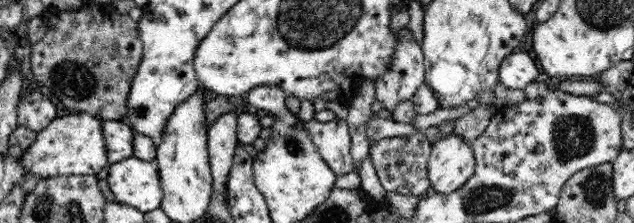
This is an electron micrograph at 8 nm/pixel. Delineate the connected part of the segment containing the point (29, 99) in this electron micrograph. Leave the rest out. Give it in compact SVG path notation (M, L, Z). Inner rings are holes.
M34 91L18 103L17 121L19 126L40 132L57 117L56 112L56 104L48 96Z

